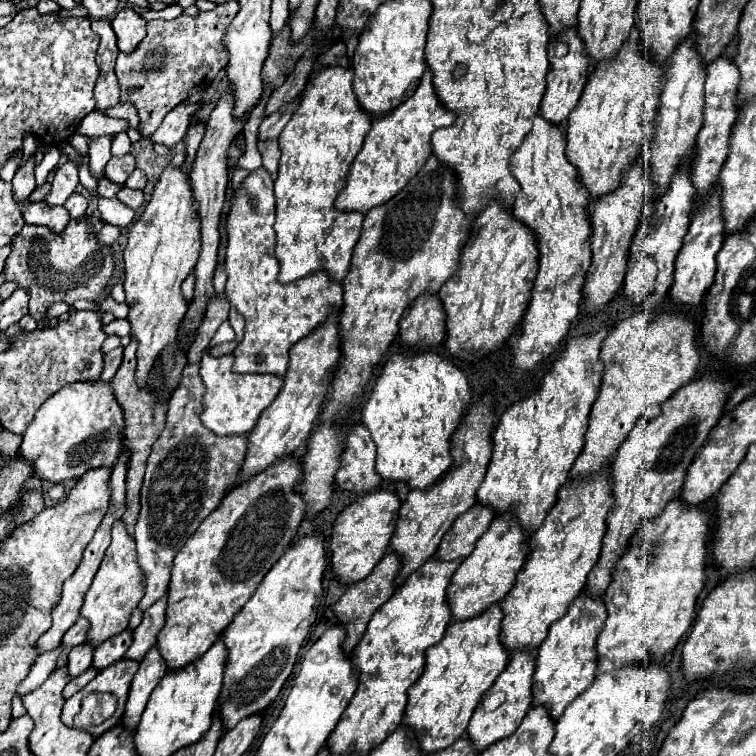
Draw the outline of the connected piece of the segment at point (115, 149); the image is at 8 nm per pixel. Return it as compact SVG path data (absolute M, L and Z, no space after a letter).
M118 133L112 141L112 155L126 155L130 151L130 137L128 133Z

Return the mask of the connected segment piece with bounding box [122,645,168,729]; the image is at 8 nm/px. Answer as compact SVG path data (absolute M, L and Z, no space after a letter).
M152 645L150 651L140 661L140 669L132 679L126 711L122 717L122 723L126 727L134 729L138 725L140 715L142 715L142 711L150 699L150 693L160 683L160 679L166 675L166 671L168 671L168 667L166 667L166 661L162 659L160 651L158 651L158 645Z

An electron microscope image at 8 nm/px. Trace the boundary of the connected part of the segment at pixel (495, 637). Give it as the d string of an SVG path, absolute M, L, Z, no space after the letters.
M492 603L486 611L470 619L450 623L444 639L426 651L426 669L408 689L408 707L404 713L404 723L414 729L422 753L440 751L464 737L478 701L506 669L510 651L500 637L502 619L500 603Z

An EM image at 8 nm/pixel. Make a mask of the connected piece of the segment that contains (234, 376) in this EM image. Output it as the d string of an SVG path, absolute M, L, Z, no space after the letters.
M204 355L200 361L200 377L206 385L204 395L204 425L214 431L216 435L230 435L230 433L248 433L256 425L262 411L274 401L282 387L282 379L278 375L262 375L262 373L234 373L234 355L222 355L210 359Z

